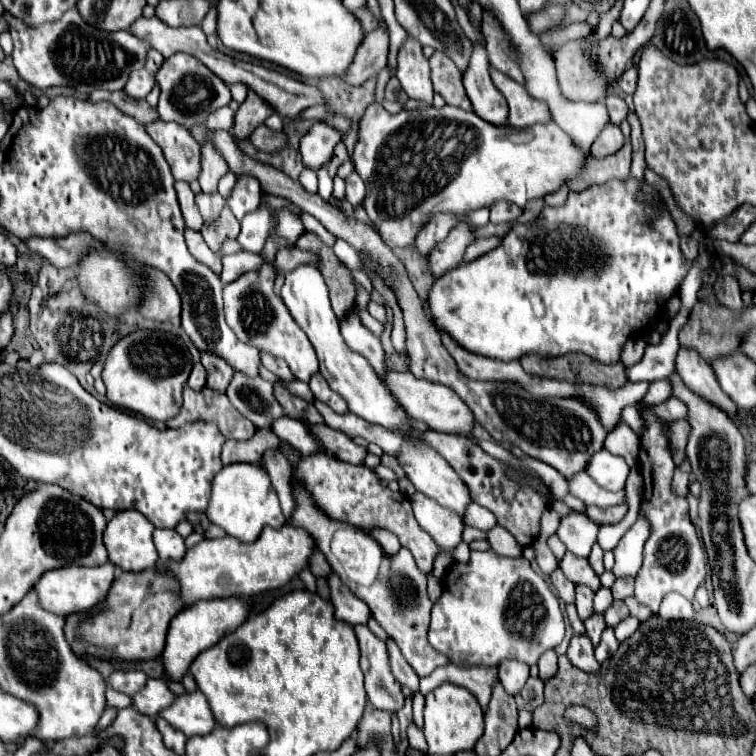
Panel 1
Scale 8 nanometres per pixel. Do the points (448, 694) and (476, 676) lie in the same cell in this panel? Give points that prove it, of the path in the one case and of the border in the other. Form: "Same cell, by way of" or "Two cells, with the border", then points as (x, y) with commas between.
Two cells, with the border (425, 696), (429, 691), (443, 686), (443, 683), (452, 683), (453, 685), (468, 689), (477, 698), (479, 705), (484, 710)

